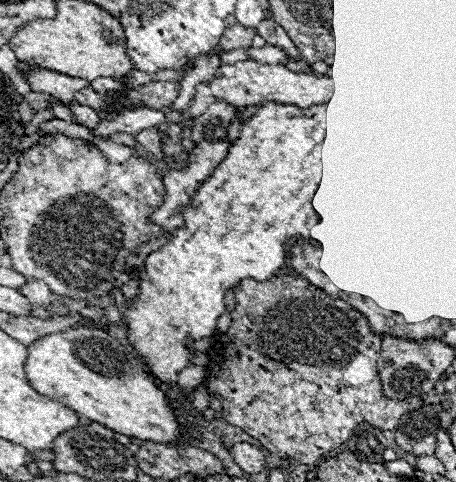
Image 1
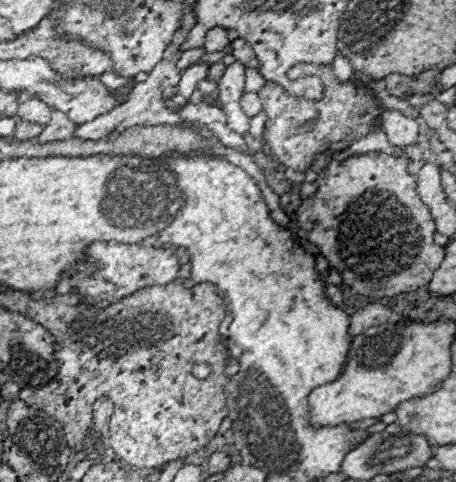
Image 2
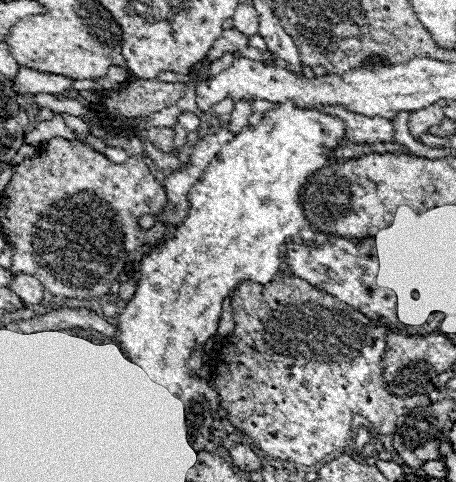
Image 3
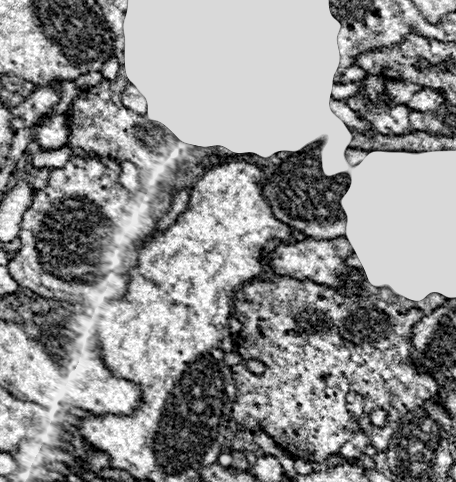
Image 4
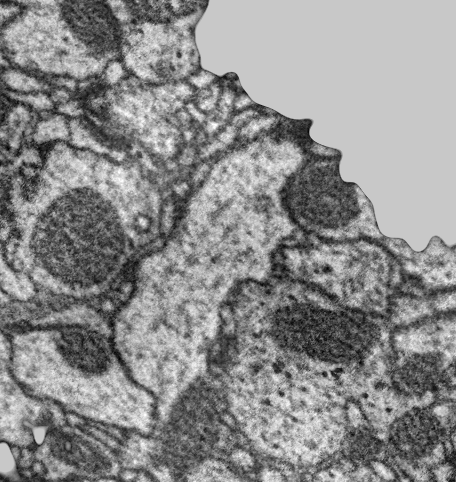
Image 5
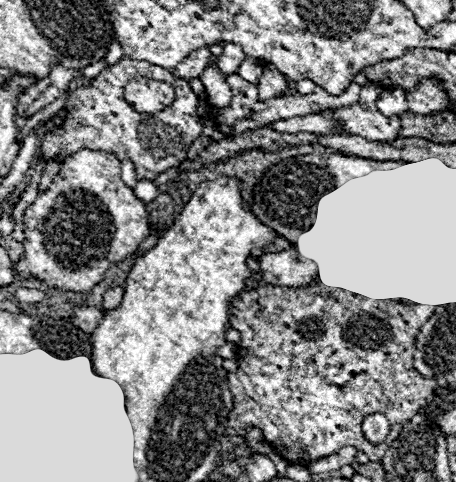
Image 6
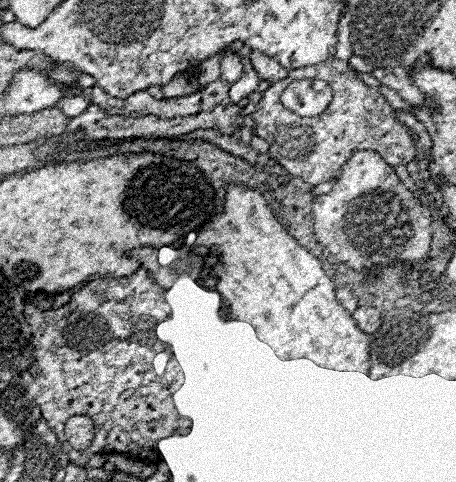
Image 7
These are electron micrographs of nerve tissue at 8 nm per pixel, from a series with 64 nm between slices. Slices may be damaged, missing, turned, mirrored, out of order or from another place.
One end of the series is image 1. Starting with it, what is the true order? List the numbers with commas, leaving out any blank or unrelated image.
1, 3, 5, 2, 4, 6, 7

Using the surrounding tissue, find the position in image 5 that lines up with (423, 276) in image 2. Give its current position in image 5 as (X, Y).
(32, 276)

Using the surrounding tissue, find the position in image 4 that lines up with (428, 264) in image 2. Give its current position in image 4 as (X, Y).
(24, 270)

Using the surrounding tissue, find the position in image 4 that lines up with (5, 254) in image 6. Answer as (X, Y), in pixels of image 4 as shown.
(2, 260)

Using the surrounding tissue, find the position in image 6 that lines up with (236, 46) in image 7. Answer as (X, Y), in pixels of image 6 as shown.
(219, 46)

